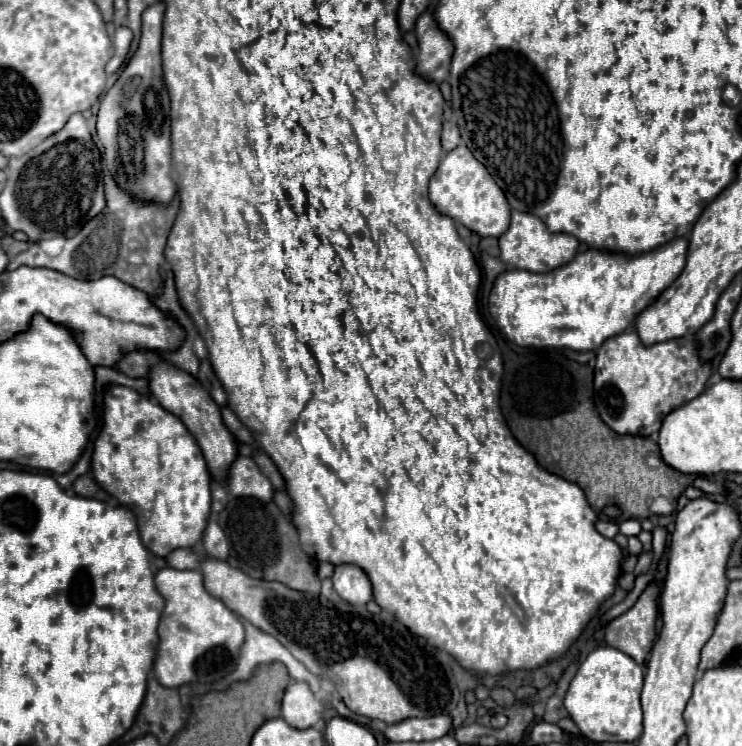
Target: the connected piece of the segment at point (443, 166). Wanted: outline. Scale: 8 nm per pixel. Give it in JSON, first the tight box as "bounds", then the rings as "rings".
{"bounds":[430,144,510,238],"rings":[[[464,144],[450,150],[440,162],[436,174],[430,180],[430,200],[438,212],[458,220],[481,238],[498,238],[510,226],[510,206],[504,192],[492,180],[488,170],[478,160],[474,160]]]}

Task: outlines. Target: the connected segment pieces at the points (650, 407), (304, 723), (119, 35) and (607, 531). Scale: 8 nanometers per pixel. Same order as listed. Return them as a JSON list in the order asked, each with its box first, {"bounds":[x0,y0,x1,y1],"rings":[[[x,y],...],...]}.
[{"bounds":[594,332,710,436],"rings":[[[622,332],[606,340],[598,350],[598,362],[594,372],[594,400],[600,418],[618,434],[630,436],[650,436],[662,426],[662,418],[674,408],[694,400],[706,386],[710,376],[710,364],[702,364],[696,354],[696,342],[690,338],[676,338],[670,342],[660,342],[654,346],[642,346],[636,332]]]},{"bounds":[282,682,322,730],"rings":[[[290,682],[282,700],[282,718],[298,730],[316,726],[322,718],[322,704],[306,682]]]},{"bounds":[106,26,132,74],"rings":[[[118,26],[114,30],[114,36],[112,36],[112,44],[114,44],[114,56],[110,58],[110,62],[106,64],[106,74],[112,74],[116,72],[126,56],[128,56],[128,50],[130,50],[130,42],[132,42],[132,30],[128,26]]]},{"bounds":[596,520,618,538],"rings":[[[596,520],[596,530],[606,538],[614,538],[618,534],[618,524],[612,522],[612,520],[606,520],[606,522]]]}]

